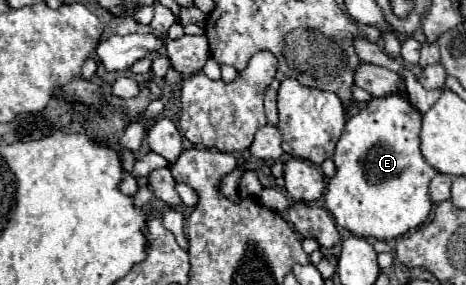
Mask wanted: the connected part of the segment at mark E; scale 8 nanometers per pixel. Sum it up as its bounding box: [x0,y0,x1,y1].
[324,93,436,241]

